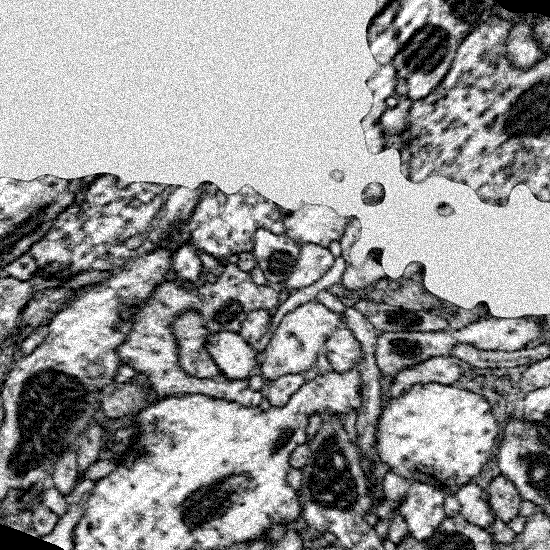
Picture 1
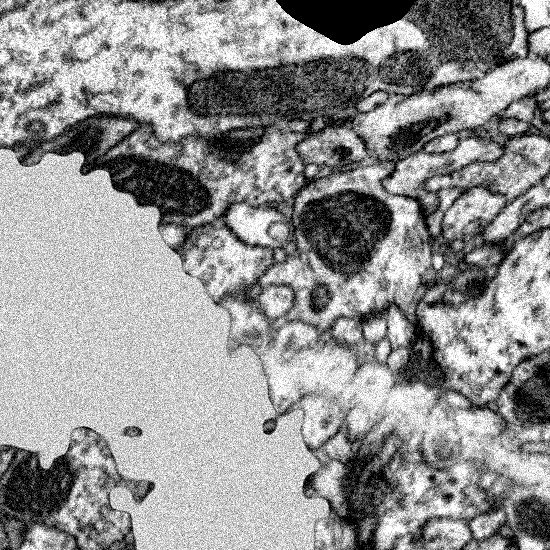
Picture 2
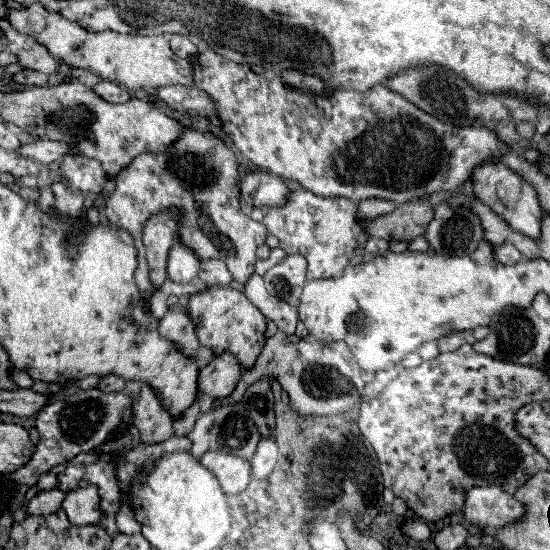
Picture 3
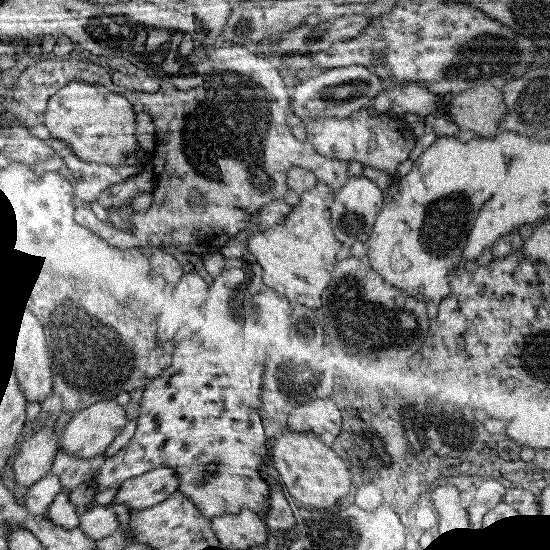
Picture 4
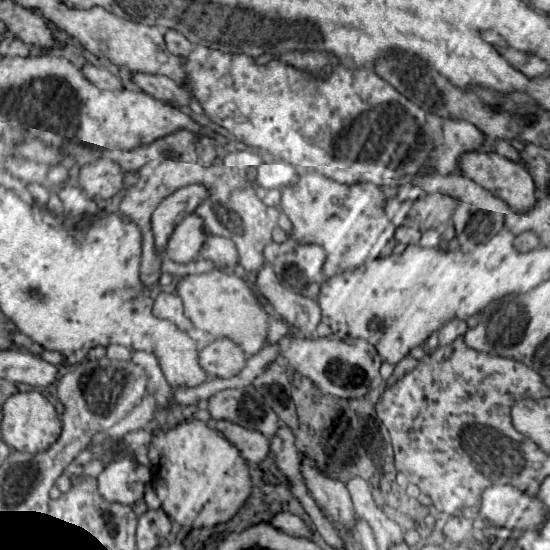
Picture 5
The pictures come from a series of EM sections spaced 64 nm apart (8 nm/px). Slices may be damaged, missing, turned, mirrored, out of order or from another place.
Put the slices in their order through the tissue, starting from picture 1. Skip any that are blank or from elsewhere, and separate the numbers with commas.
1, 5, 3, 2, 4

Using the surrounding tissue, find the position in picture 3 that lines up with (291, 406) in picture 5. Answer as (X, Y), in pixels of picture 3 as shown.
(275, 423)

